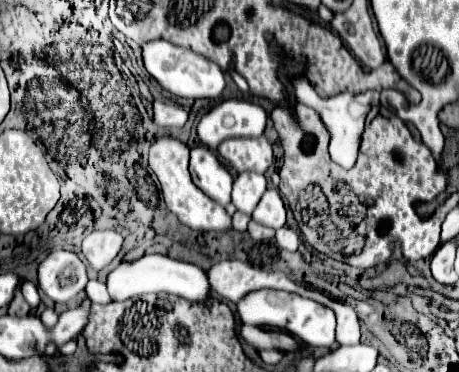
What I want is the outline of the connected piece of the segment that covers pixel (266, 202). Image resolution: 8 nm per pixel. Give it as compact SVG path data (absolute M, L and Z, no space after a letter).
M268 189L262 195L258 207L252 213L252 219L258 221L260 225L266 225L272 229L278 229L286 223L286 207L284 207L284 201L276 189Z

